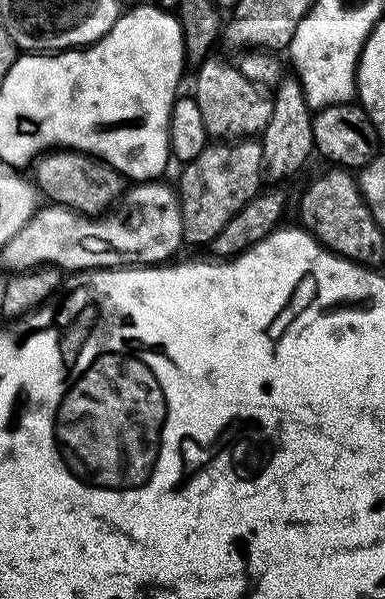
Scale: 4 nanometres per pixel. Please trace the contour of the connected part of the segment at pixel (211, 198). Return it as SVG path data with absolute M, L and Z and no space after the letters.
M241 137L236 141L213 141L181 170L181 216L185 243L212 244L213 238L223 233L223 225L254 199L262 190L263 153L256 138Z

